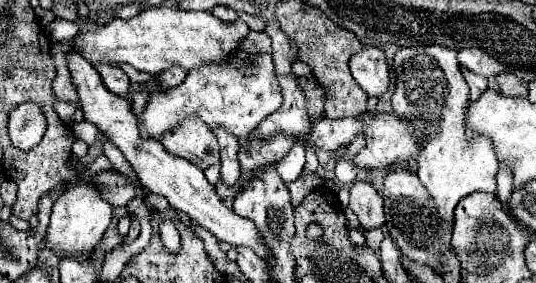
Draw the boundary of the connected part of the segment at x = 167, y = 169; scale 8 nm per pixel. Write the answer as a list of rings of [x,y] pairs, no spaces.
[[[71,51],[67,55],[67,69],[69,69],[73,85],[79,93],[85,119],[91,121],[93,125],[97,125],[109,137],[109,141],[121,149],[121,153],[133,165],[141,185],[149,193],[165,197],[171,207],[187,213],[197,225],[211,231],[219,241],[227,241],[233,247],[249,247],[251,251],[255,251],[255,255],[259,255],[267,263],[273,261],[273,255],[271,255],[269,247],[263,243],[263,237],[259,235],[255,225],[249,219],[235,215],[233,209],[225,207],[225,203],[217,197],[213,185],[209,185],[209,181],[203,177],[203,171],[199,167],[195,167],[193,163],[189,163],[185,159],[169,155],[165,151],[165,147],[161,145],[161,141],[141,139],[139,127],[137,127],[137,117],[131,111],[131,103],[125,97],[111,95],[111,91],[107,91],[107,87],[103,87],[103,81],[99,77],[99,73],[95,71],[95,67],[91,67],[83,59],[83,55],[75,55],[75,51]]]

